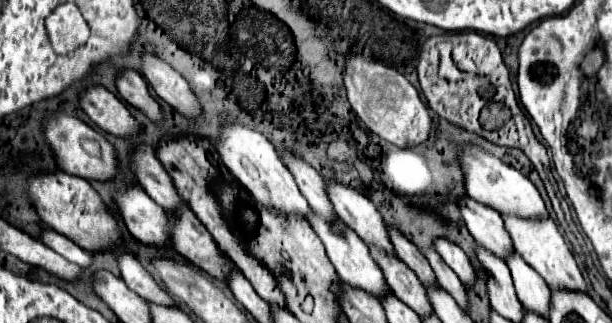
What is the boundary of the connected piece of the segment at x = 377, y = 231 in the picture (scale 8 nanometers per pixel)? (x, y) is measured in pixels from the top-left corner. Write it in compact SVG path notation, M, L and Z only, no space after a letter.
M329 180L327 184L329 184L329 196L333 200L333 206L337 208L337 214L343 218L343 222L349 224L349 228L357 232L357 236L361 236L361 240L369 248L373 246L385 252L389 258L395 258L397 254L389 240L387 226L383 224L383 218L373 206L373 202L363 194L359 194L357 190L345 188L343 184L333 184Z

